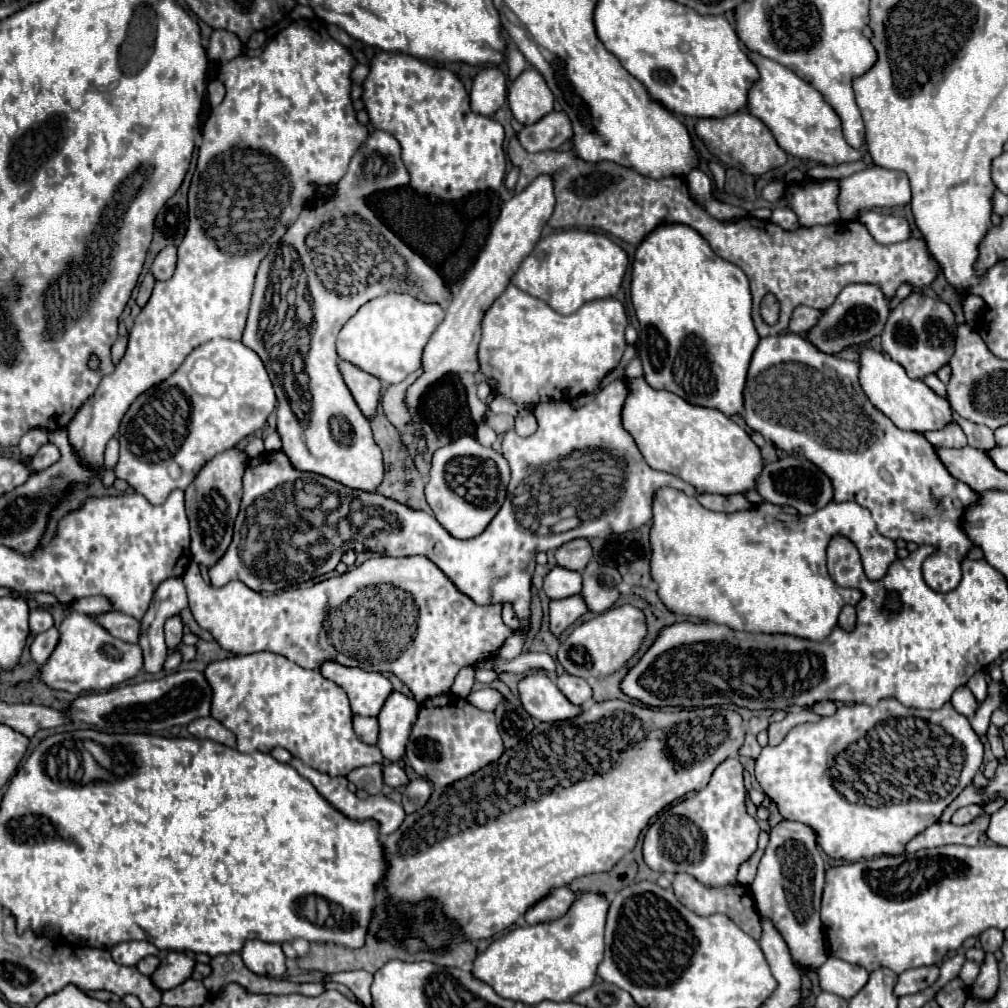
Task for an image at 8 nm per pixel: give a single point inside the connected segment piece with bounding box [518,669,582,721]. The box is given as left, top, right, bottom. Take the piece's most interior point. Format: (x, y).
(539, 696)

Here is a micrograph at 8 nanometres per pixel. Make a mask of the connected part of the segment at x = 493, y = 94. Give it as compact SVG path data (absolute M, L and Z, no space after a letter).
M498 65L482 69L474 77L474 85L470 91L470 103L474 113L480 115L492 115L496 109L502 107L506 101L508 87L506 87L506 75Z

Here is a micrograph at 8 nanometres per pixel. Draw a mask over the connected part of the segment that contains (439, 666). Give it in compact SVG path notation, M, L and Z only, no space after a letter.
M376 557L346 571L344 575L314 583L310 587L288 589L264 597L240 581L230 581L224 587L206 585L200 577L198 565L190 563L184 573L184 585L194 619L200 627L214 635L222 649L236 655L272 651L306 669L318 669L324 661L338 661L342 665L354 665L366 671L388 671L410 687L418 703L448 693L460 667L474 665L478 659L494 655L512 633L510 629L518 627L518 619L514 617L510 605L476 605L462 595L428 557Z

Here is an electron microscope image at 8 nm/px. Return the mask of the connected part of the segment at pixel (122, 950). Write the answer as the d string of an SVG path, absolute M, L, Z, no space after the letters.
M124 941L110 949L118 965L136 965L148 955L160 955L160 951L150 941Z

